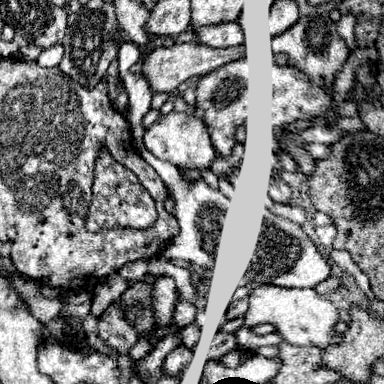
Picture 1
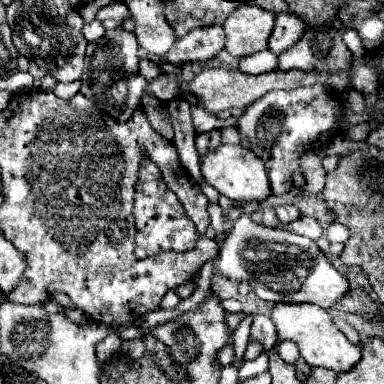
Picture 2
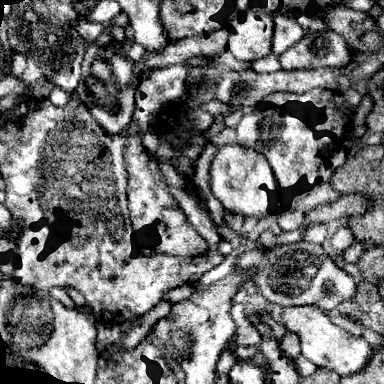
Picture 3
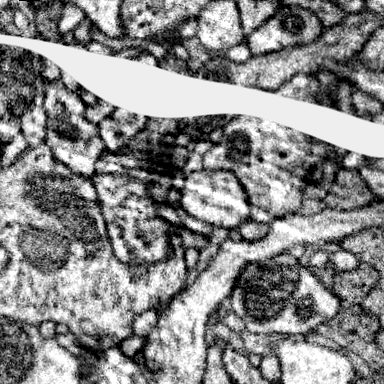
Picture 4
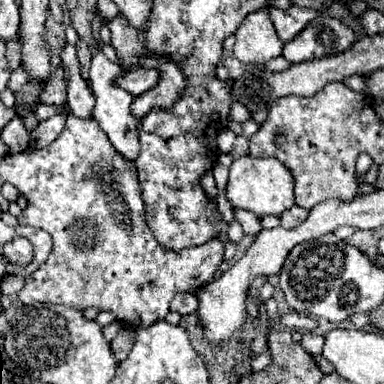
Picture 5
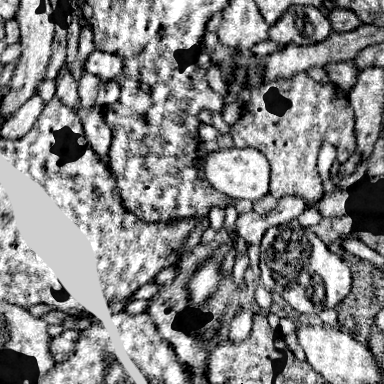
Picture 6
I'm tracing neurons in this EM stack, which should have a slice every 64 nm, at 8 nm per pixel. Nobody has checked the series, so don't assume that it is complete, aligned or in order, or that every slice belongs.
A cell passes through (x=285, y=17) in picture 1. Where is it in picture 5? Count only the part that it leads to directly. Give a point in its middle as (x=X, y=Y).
(x=290, y=23)

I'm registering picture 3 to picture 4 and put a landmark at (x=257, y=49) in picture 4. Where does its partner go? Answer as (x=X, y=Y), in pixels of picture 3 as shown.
(x=286, y=63)

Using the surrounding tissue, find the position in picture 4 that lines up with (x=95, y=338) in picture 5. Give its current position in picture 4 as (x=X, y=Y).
(x=57, y=350)

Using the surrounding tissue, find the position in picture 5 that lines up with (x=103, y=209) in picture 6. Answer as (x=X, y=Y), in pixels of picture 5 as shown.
(x=125, y=228)

